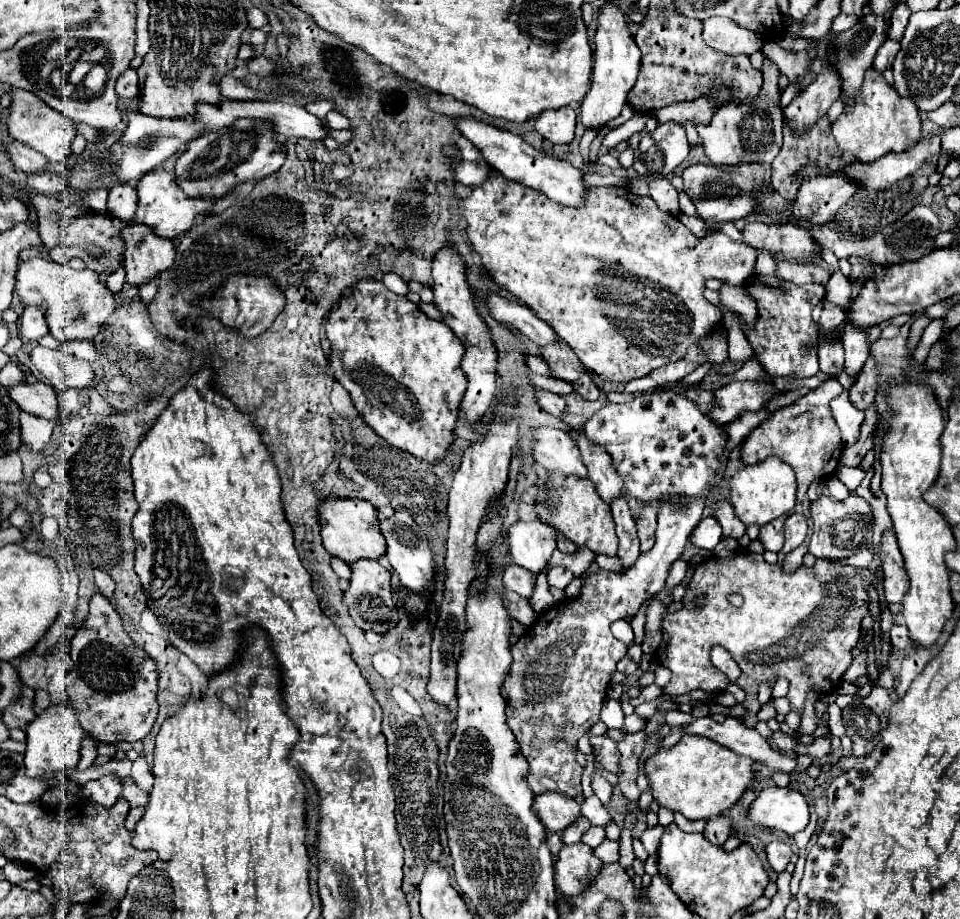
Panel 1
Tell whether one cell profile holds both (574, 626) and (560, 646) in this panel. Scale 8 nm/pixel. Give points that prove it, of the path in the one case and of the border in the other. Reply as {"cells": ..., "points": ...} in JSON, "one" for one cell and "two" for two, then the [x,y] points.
{"cells":"one","points":[[560,630]]}

